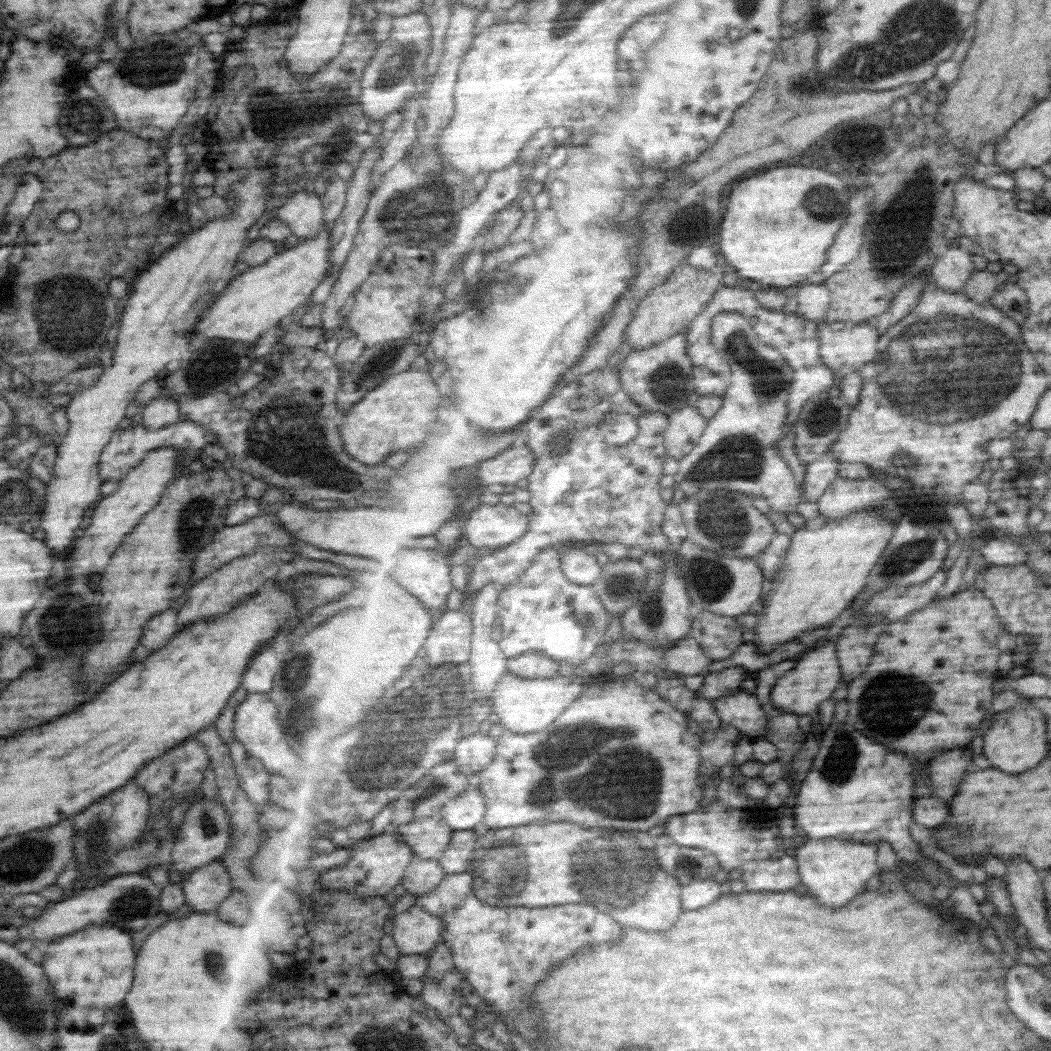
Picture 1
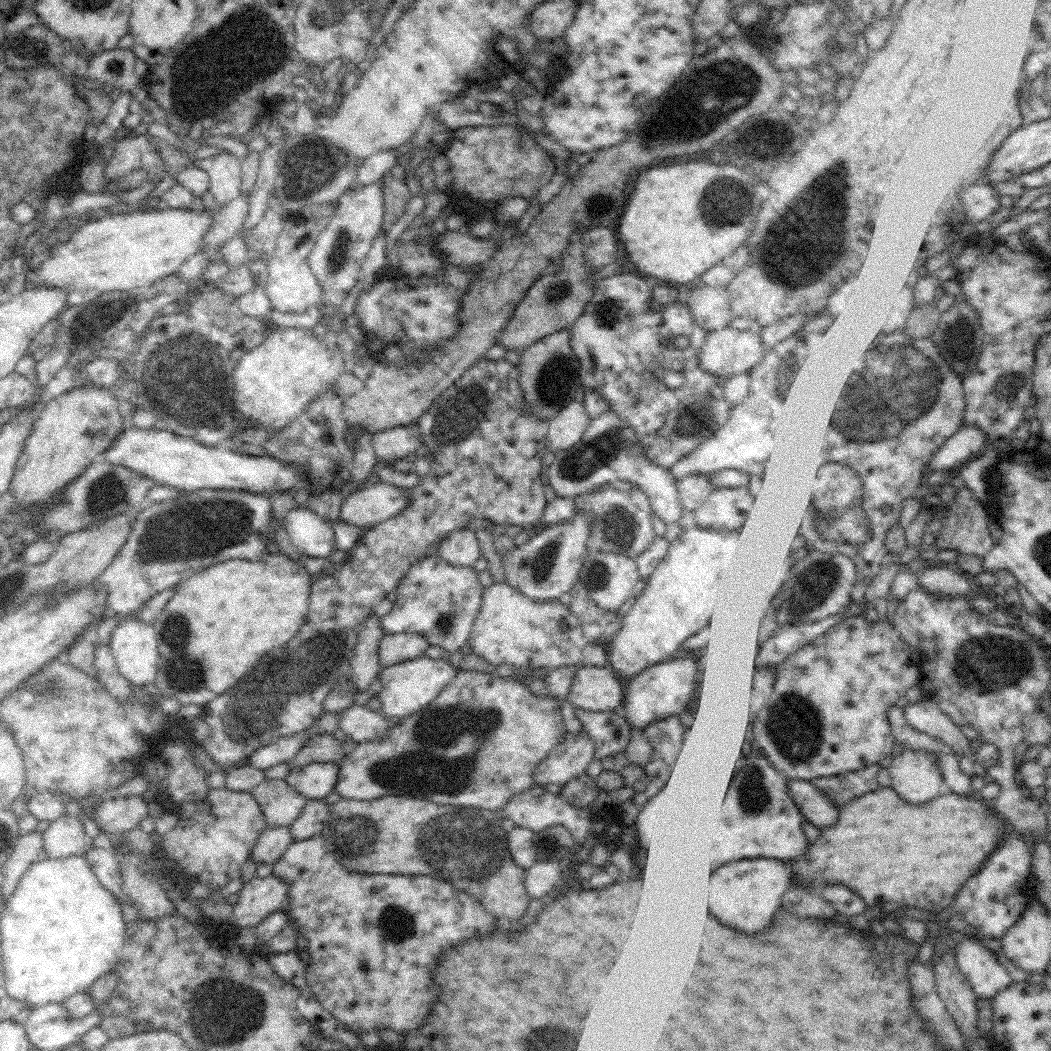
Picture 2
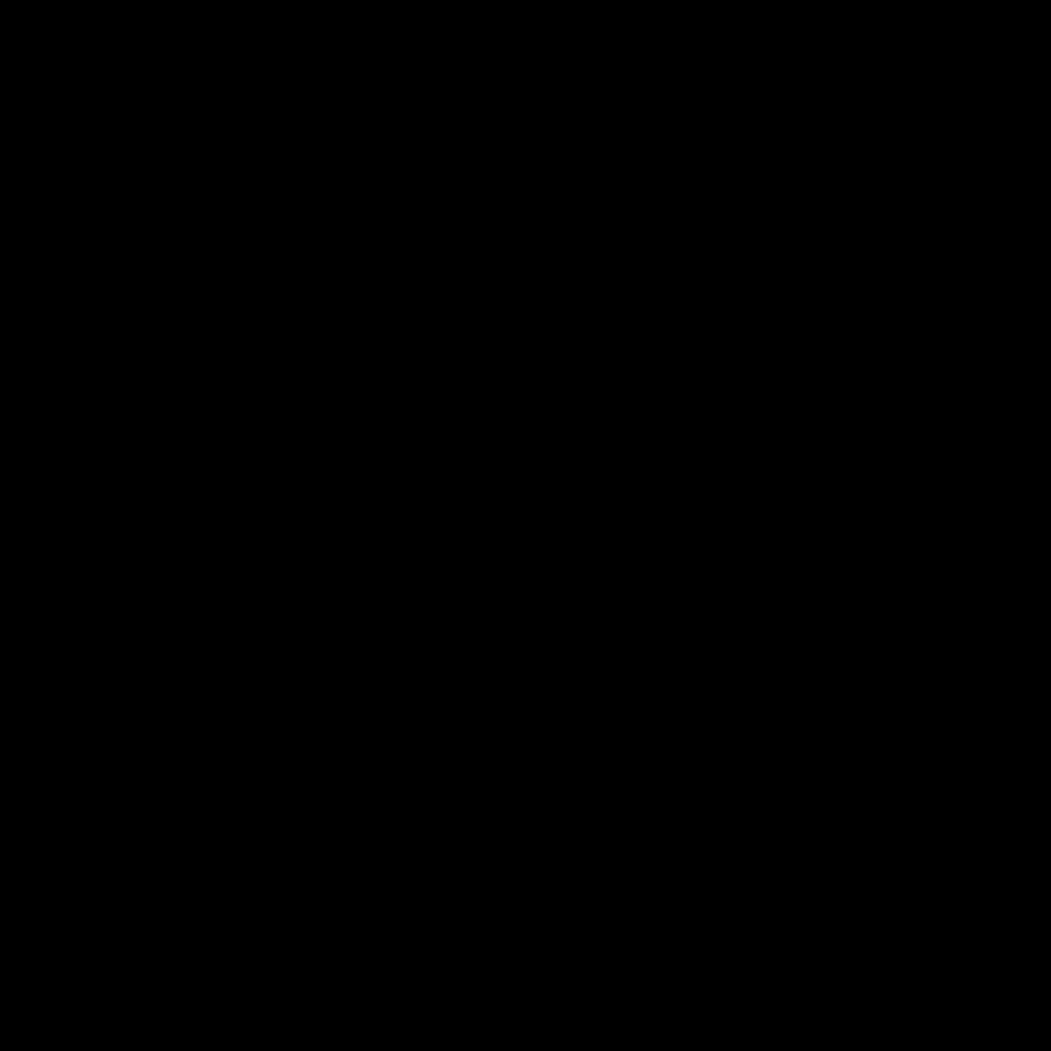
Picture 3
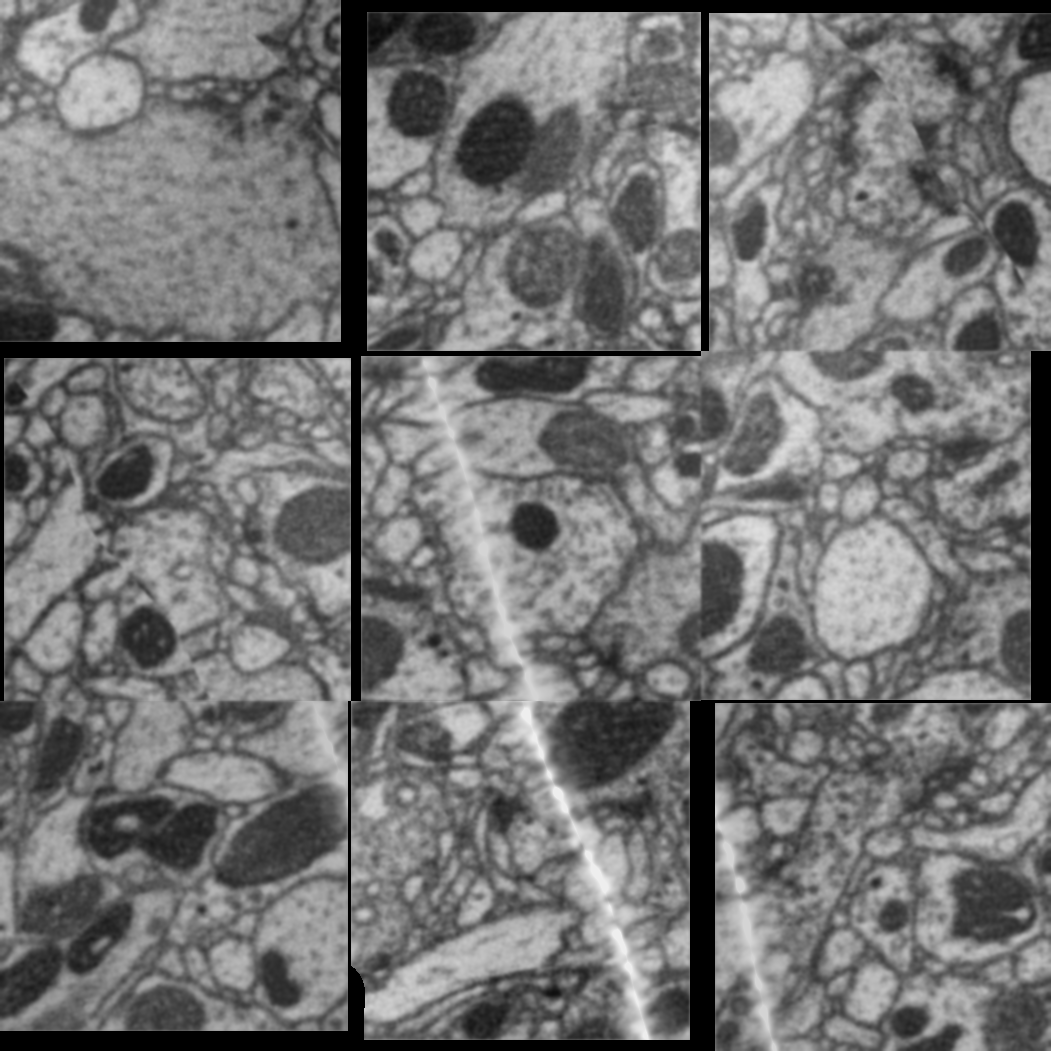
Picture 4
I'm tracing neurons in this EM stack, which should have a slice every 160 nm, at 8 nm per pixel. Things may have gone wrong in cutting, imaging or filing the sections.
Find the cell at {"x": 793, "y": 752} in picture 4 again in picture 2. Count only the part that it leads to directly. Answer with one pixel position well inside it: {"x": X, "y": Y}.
{"x": 394, "y": 444}

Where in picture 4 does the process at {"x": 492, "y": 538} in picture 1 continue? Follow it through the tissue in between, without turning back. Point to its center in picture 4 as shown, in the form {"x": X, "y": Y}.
{"x": 783, "y": 818}

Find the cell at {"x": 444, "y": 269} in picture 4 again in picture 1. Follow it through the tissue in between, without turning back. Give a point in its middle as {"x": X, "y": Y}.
{"x": 851, "y": 349}

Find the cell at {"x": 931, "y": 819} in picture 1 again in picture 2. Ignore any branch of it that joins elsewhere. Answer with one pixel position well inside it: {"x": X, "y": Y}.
{"x": 815, "y": 806}

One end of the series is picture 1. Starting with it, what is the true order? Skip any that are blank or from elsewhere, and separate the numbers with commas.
1, 2, 4

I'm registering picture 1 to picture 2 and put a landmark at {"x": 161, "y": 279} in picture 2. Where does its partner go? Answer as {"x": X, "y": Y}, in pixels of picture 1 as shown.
{"x": 249, "y": 341}

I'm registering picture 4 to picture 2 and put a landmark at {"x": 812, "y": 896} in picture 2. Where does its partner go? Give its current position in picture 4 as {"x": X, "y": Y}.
{"x": 170, "y": 78}

